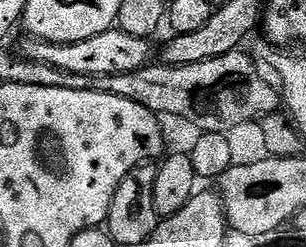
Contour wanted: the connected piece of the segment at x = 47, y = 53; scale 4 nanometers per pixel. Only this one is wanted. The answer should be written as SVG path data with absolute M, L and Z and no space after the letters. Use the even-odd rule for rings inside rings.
M116 27L101 35L93 35L93 39L85 39L81 43L69 43L68 45L27 39L23 49L21 48L21 53L30 61L45 63L49 67L57 67L73 75L85 75L94 79L113 75L129 75L133 71L144 69L153 61L151 44L148 38L137 38L136 35L126 34L125 31Z

